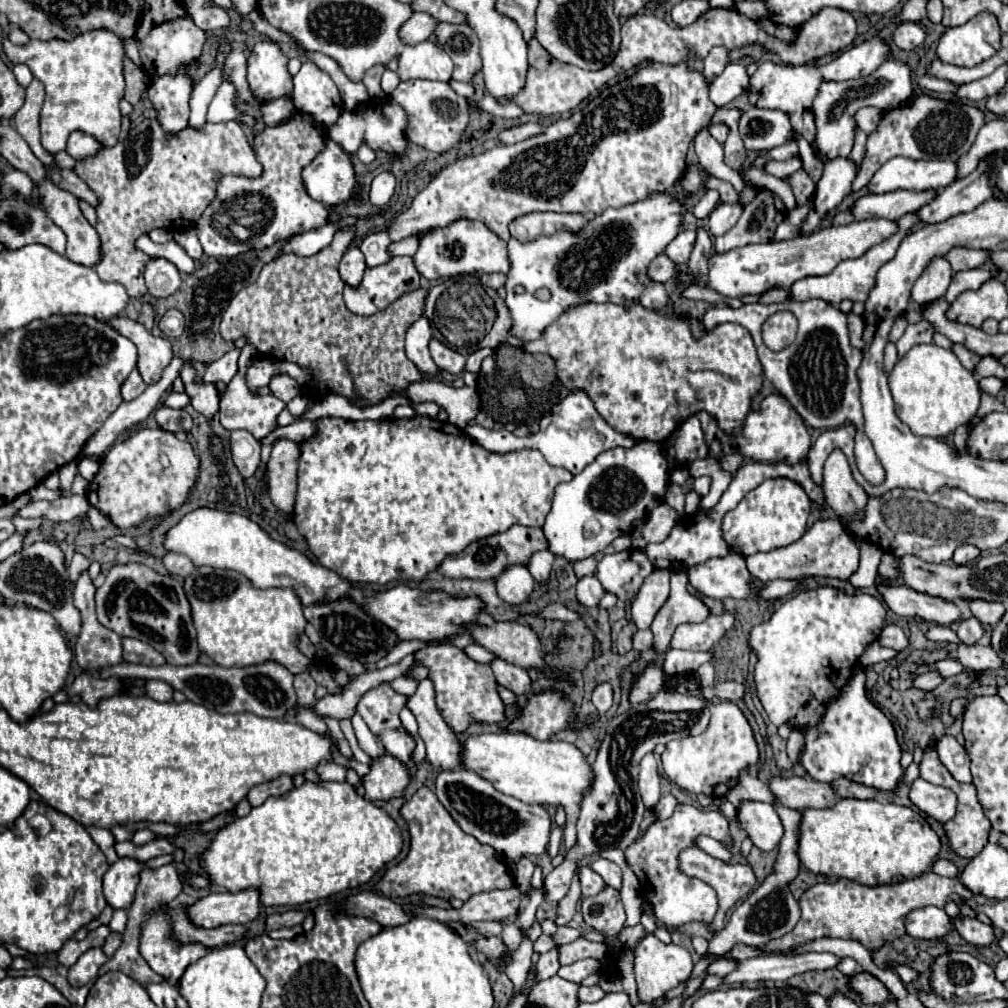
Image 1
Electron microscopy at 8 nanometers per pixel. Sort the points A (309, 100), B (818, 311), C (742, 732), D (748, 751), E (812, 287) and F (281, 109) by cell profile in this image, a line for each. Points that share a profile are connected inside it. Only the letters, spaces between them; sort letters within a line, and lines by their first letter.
A
B
C D
E
F

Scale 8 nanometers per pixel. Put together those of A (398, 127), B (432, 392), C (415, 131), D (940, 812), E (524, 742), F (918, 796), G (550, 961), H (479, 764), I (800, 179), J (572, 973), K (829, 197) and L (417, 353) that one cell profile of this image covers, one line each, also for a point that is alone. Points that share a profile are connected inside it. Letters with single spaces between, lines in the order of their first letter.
A
B
C
D F
E H
G
I
J
K
L

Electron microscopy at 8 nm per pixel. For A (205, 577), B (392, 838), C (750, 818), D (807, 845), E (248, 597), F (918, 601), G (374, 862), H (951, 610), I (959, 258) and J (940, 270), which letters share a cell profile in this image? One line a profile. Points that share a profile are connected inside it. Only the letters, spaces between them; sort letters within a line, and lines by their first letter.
A E
B G
C
D
F H
I
J

